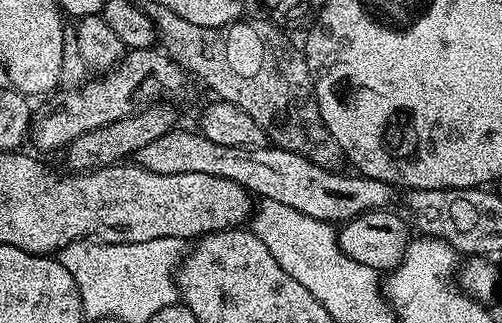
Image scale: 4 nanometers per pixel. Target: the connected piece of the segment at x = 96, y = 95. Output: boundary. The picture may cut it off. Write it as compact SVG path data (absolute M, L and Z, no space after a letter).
M153 47L150 49L130 49L127 50L126 56L123 61L120 62L119 65L114 69L109 69L107 72L103 74L104 81L94 81L94 79L88 79L84 82L83 85L78 89L65 89L63 91L57 92L55 95L49 96L47 98L48 106L45 107L44 110L37 112L35 116L32 118L32 124L30 126L30 141L31 144L36 144L40 149L60 149L63 150L66 146L70 144L74 139L78 139L84 133L89 133L90 131L94 131L95 129L102 129L104 126L109 125L110 123L114 123L118 119L122 119L123 117L132 116L134 111L139 111L149 105L154 105L160 102L163 102L165 99L172 99L168 97L180 97L184 92L188 89L188 81L190 82L189 74L183 69L177 61L172 61L168 58L168 54L164 52L163 49L159 47Z

